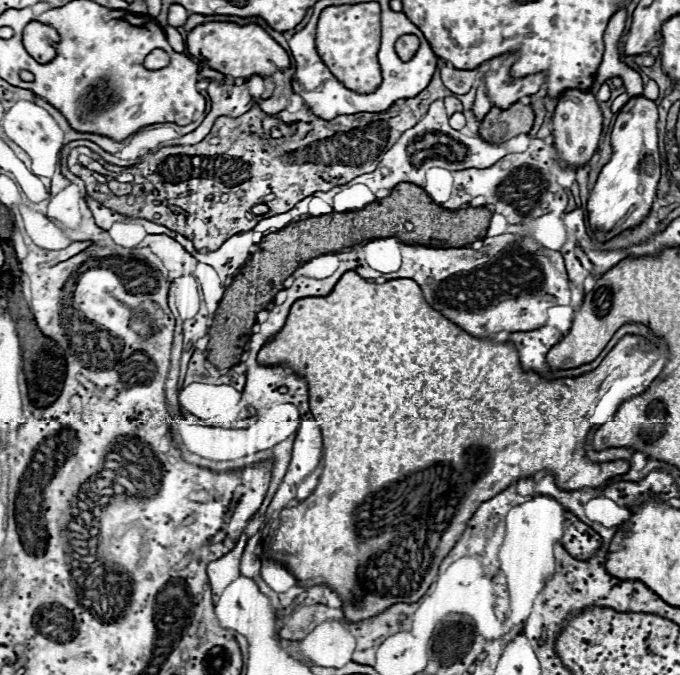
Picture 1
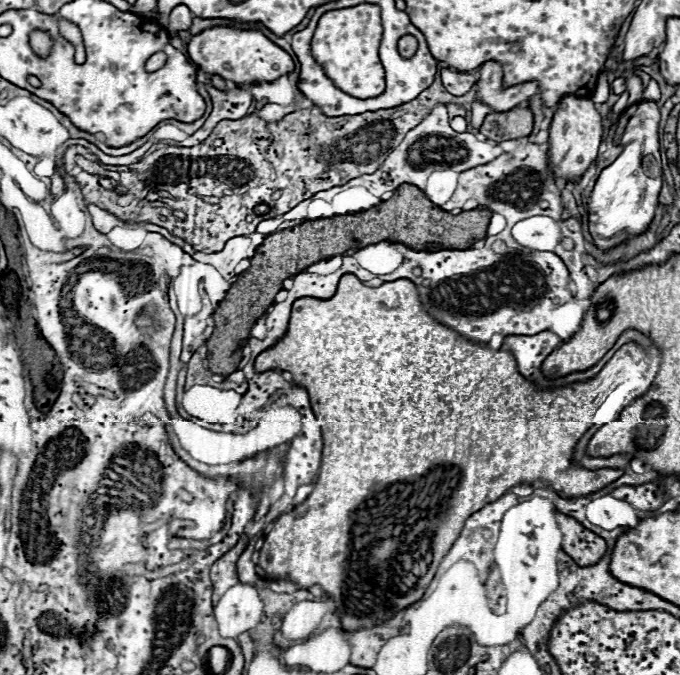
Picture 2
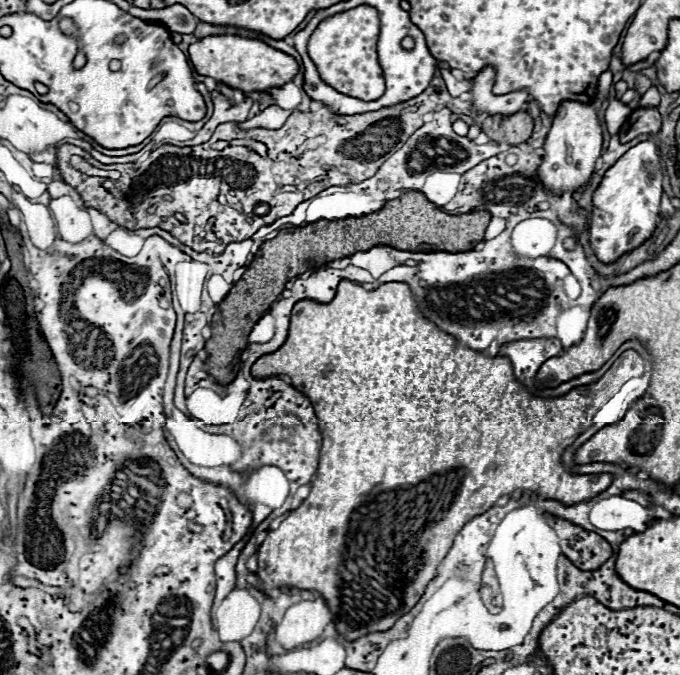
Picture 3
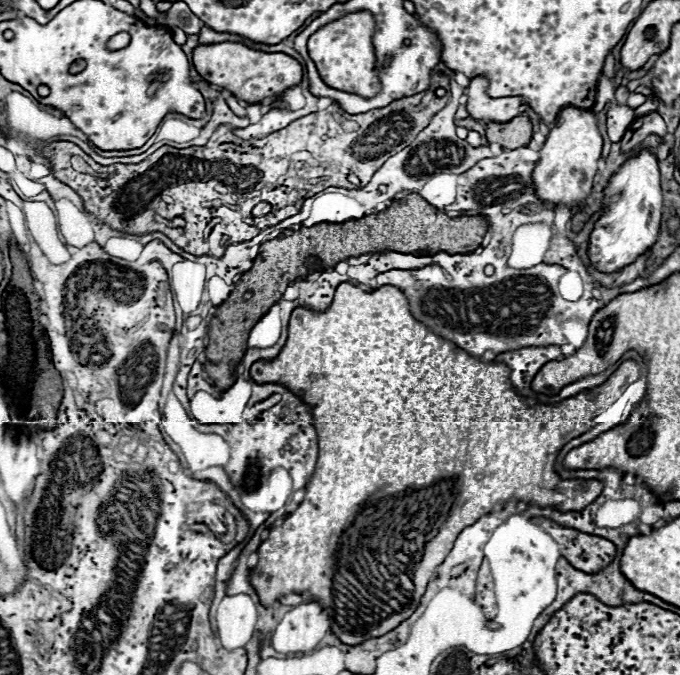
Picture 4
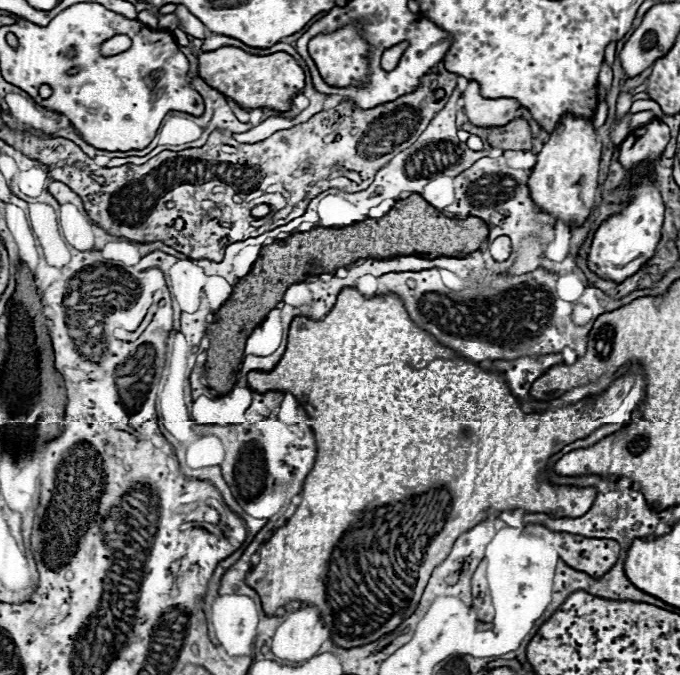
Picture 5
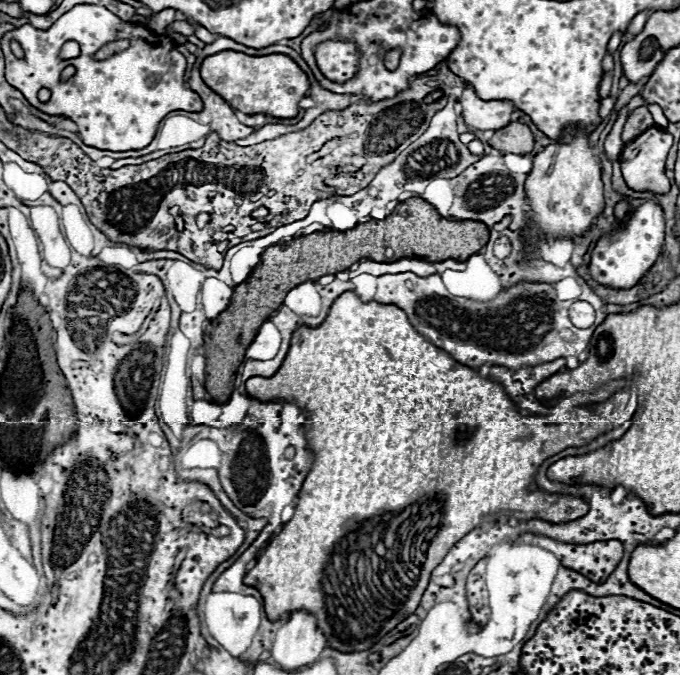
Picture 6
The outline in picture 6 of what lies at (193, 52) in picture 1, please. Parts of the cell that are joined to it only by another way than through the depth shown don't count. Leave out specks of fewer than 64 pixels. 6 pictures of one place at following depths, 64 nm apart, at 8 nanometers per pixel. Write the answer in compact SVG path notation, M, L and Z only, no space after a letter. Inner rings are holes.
M226 50L208 56L200 66L202 80L222 96L234 110L254 116L266 114L272 118L296 118L300 100L308 96L310 80L302 68L286 54L270 56L248 56L242 52Z

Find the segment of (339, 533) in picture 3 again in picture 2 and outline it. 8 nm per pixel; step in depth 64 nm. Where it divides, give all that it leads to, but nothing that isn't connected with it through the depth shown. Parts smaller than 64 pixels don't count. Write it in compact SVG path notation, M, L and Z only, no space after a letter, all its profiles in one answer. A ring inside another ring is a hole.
M344 274L340 278L338 290L334 298L330 300L318 300L318 298L300 298L292 306L292 316L288 330L284 338L270 350L262 352L256 358L254 370L256 372L268 372L268 370L278 370L278 372L290 372L294 376L294 384L302 386L310 394L310 404L316 420L322 426L322 436L324 436L324 450L322 450L322 464L318 470L318 480L314 484L314 490L310 496L296 506L294 510L282 514L274 528L264 536L264 546L260 550L258 566L264 574L264 578L274 580L274 578L288 578L296 582L300 588L310 588L310 586L320 586L334 602L336 602L336 612L340 614L340 626L346 632L356 632L362 628L372 628L376 624L384 624L390 620L396 612L412 606L418 602L430 580L436 574L436 568L444 554L450 550L454 540L458 538L464 522L468 516L474 512L482 510L486 504L496 502L500 496L504 496L508 490L520 484L532 486L536 480L544 482L544 486L550 486L558 496L562 498L582 498L588 496L614 480L618 480L624 472L622 470L584 470L580 466L574 466L570 462L570 454L576 446L576 442L582 438L582 434L592 426L592 414L596 414L598 406L606 400L606 396L624 380L630 376L642 378L648 366L648 356L642 352L640 346L636 344L624 344L612 360L602 368L598 376L586 382L576 382L566 388L558 390L538 390L534 384L530 384L526 378L518 374L518 368L514 366L514 358L502 350L490 350L488 346L474 344L460 334L454 334L454 330L434 322L430 314L420 304L416 286L410 280L394 280L394 282L384 282L378 288L364 286L356 276Z

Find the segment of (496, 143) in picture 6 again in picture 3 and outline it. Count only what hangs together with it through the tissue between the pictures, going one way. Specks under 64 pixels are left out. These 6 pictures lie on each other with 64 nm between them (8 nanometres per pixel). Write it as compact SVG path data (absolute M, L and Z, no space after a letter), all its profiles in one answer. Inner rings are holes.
M518 112L508 118L488 116L482 124L482 132L494 142L508 142L510 146L518 146L526 142L532 134L532 118L528 112Z

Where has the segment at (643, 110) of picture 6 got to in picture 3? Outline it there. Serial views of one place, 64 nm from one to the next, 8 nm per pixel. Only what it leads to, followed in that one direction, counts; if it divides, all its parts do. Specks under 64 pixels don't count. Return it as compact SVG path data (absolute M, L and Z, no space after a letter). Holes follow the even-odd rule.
M652 86L646 94L642 94L642 98L640 98L636 108L656 108L658 102L660 102L660 92L656 90L656 86Z

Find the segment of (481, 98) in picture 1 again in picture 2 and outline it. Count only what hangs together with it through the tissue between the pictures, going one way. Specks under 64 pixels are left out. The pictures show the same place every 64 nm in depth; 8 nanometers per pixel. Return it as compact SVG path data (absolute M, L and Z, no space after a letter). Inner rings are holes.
M476 100L476 102L472 104L472 120L470 120L470 124L472 124L474 130L478 130L478 128L482 126L482 118L486 118L486 114L490 114L490 108Z

